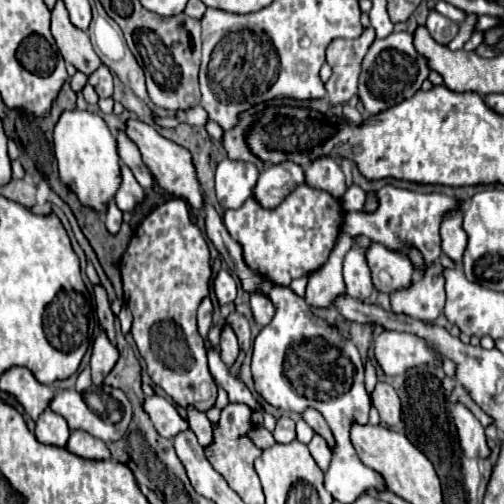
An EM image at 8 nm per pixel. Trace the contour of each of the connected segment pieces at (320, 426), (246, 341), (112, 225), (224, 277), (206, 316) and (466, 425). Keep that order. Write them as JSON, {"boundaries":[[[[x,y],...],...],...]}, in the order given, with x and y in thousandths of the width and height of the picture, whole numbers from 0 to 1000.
{"boundaries":[[[[607,812],[603,819],[599,819],[599,831],[631,859],[631,863],[639,863],[647,875],[651,875],[651,883],[655,887],[663,887],[663,867],[659,867],[659,855],[651,851],[651,839],[643,835],[643,827],[627,815],[627,812]]],[[[460,617],[448,629],[448,641],[456,641],[456,649],[464,653],[464,661],[472,669],[472,681],[476,681],[476,692],[488,700],[500,688],[500,665],[496,665],[496,645],[492,645],[488,629],[472,617]]],[[[218,399],[214,419],[210,419],[210,450],[222,466],[230,466],[238,458],[238,446],[242,446],[242,419],[234,415],[226,399]]],[[[440,534],[425,550],[425,581],[429,581],[429,593],[437,605],[460,601],[468,593],[468,558],[448,534]]],[[[409,589],[409,593],[401,593],[391,617],[393,661],[401,669],[413,665],[417,645],[421,645],[421,597],[417,597],[417,589]]],[[[909,800],[897,808],[897,831],[909,851],[917,907],[944,907],[944,911],[972,907],[972,891],[960,867],[960,847],[921,804]]]]}

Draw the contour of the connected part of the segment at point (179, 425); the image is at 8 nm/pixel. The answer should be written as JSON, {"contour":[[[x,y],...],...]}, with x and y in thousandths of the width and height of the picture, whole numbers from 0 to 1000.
{"contour":[[[317,784],[290,788],[286,812],[298,823],[310,855],[329,871],[341,871],[349,867],[349,859],[361,859],[365,851],[373,851],[373,835],[353,819],[353,812],[333,792]]]}

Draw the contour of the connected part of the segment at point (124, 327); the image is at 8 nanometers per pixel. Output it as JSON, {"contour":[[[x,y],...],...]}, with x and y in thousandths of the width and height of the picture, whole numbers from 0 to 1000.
{"contour":[[[248,603],[244,605],[240,619],[236,619],[236,623],[232,625],[232,631],[238,639],[242,659],[248,665],[254,663],[260,655],[264,629],[258,615]]]}

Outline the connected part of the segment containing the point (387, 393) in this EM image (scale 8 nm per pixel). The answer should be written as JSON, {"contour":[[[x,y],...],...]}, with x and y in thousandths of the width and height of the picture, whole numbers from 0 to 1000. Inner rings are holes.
{"contour":[[[750,756],[750,764],[738,776],[738,800],[754,819],[754,831],[762,843],[782,847],[786,839],[794,839],[794,792],[786,784],[786,776],[778,772],[778,764],[766,764],[762,756]]]}

